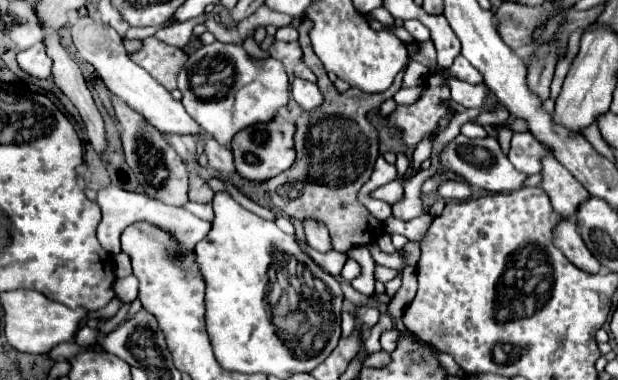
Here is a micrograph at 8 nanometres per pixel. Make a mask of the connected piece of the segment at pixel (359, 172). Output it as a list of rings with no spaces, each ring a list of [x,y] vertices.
[[[295,18],[293,26],[299,30],[303,62],[317,76],[317,86],[325,94],[325,104],[321,104],[313,112],[303,112],[303,116],[297,118],[295,122],[297,160],[289,170],[281,172],[279,176],[267,182],[271,204],[297,220],[317,218],[325,222],[331,232],[333,248],[337,252],[347,252],[353,246],[369,246],[385,232],[385,224],[373,218],[369,210],[357,202],[357,188],[365,184],[365,176],[371,176],[375,160],[379,156],[379,134],[377,128],[369,122],[367,114],[373,106],[381,104],[385,96],[383,92],[363,94],[357,88],[351,88],[347,92],[337,92],[321,60],[315,56],[311,48],[311,40],[307,36],[311,22]]]

